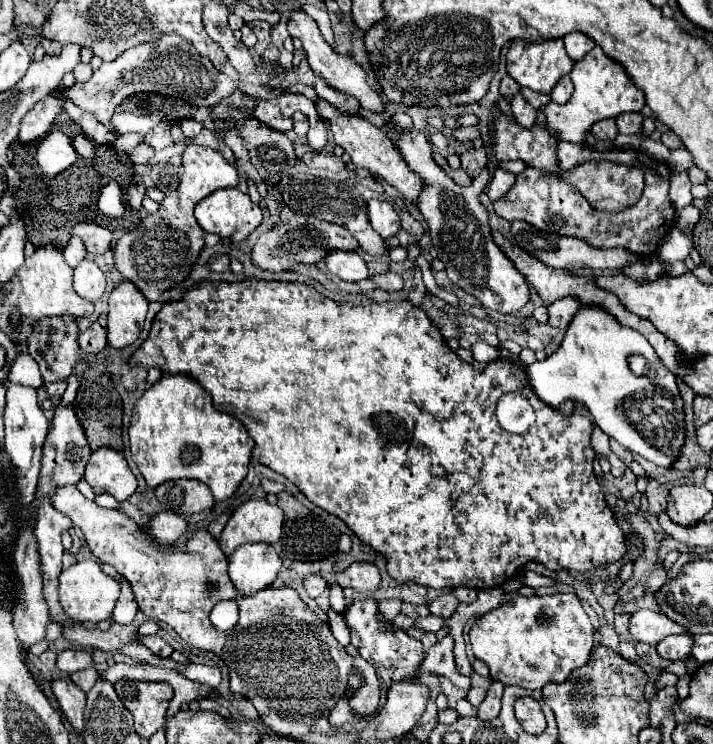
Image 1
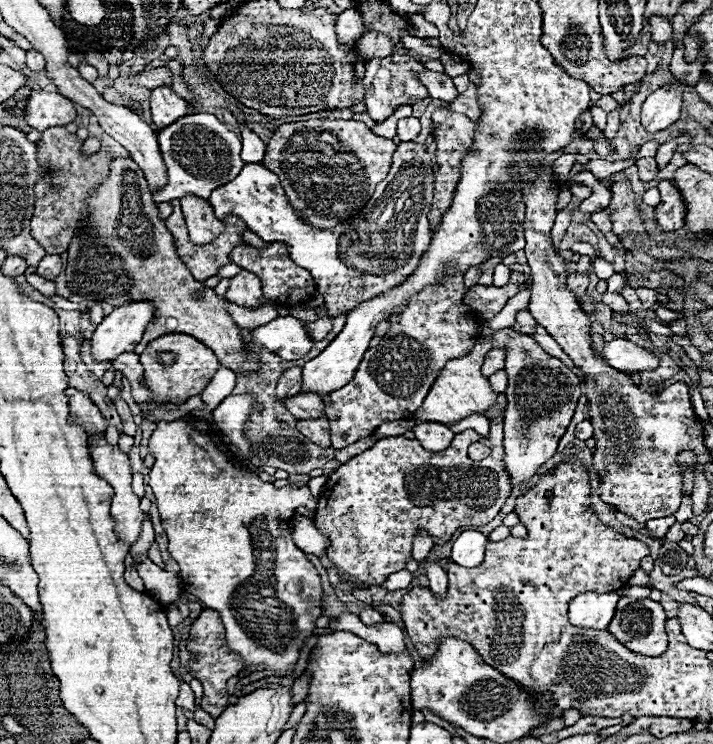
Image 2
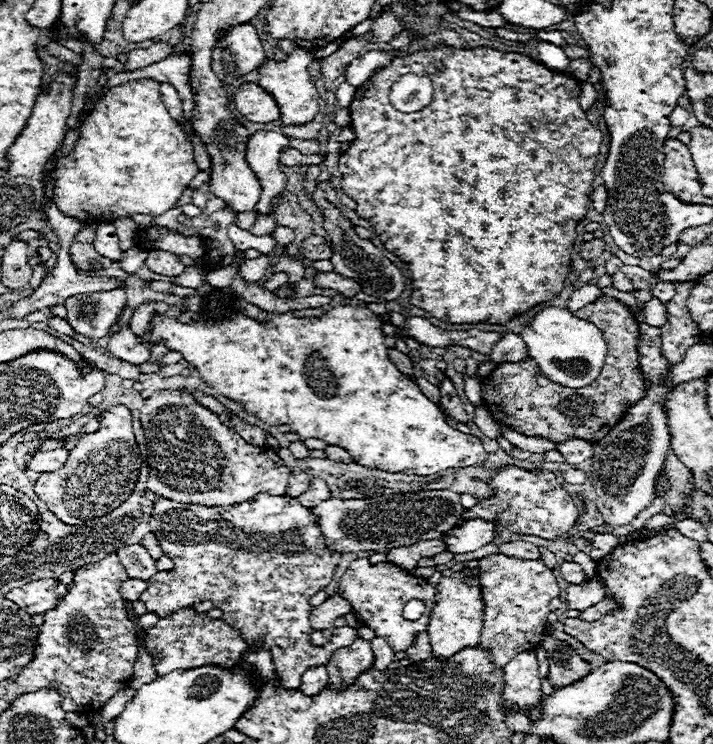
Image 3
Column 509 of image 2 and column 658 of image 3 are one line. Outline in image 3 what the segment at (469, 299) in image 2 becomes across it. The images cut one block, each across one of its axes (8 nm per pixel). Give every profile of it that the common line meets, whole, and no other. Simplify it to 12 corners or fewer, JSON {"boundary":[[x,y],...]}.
{"boundary":[[674,282],[654,284],[650,292],[662,304],[676,294]]}

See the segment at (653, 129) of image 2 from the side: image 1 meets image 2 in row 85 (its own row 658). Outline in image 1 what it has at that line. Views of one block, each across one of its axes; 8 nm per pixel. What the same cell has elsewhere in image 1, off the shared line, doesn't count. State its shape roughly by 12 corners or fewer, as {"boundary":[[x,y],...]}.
{"boundary":[[688,634],[664,638],[656,650],[666,660],[690,656],[694,638]]}

